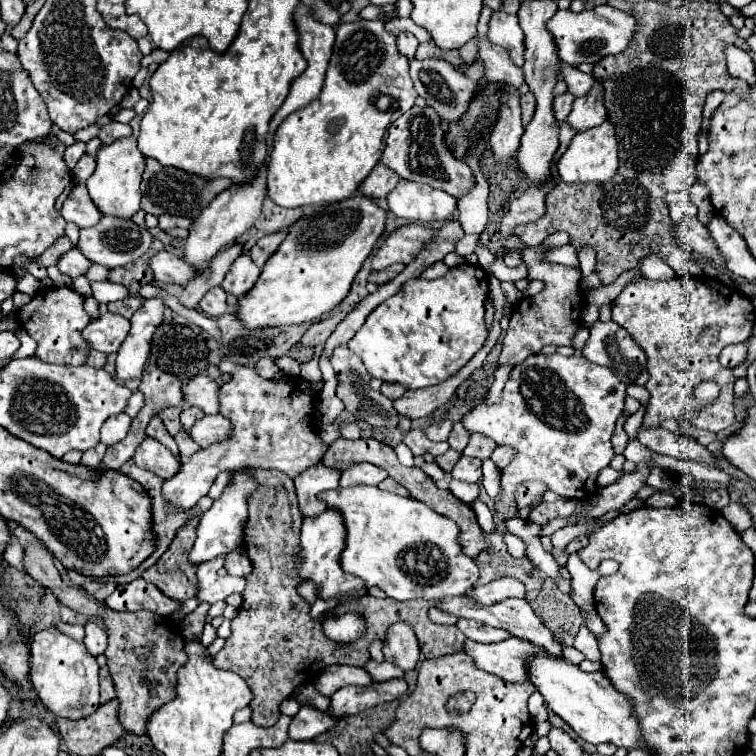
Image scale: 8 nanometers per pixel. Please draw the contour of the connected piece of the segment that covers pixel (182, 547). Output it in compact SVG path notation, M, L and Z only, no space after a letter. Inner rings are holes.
M197 520L185 524L177 532L169 550L159 558L159 562L151 566L147 572L143 572L145 582L155 584L165 596L177 602L185 602L187 598L193 598L197 592L197 568L187 562L187 554L195 538L195 528Z

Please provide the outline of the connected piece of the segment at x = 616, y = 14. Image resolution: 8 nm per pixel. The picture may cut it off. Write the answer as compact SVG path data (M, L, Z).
M595 6L593 10L583 10L579 14L571 10L557 10L557 14L547 22L547 30L553 36L559 60L571 66L579 66L583 62L595 64L607 54L619 54L625 50L635 32L635 18L611 6Z

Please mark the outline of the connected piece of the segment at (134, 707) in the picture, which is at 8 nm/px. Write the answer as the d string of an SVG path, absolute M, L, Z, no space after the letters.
M31 542L27 552L25 552L25 570L31 578L35 578L41 586L49 588L61 604L67 608L87 614L91 618L99 618L103 622L103 628L107 632L109 644L105 650L107 658L107 668L115 684L117 700L119 700L119 722L121 726L133 734L133 736L143 736L147 734L147 720L149 714L157 712L165 702L173 700L173 690L177 686L177 670L185 666L185 650L183 650L183 636L181 632L177 634L171 630L165 618L149 612L149 610L139 610L139 612L113 612L109 610L103 602L83 594L77 586L69 586L61 580L59 570L55 568L51 554L47 552L45 544L41 542Z

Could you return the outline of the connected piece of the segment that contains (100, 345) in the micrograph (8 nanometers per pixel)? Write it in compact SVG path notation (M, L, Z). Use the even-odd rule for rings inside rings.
M107 312L101 318L91 320L83 330L83 336L93 350L111 354L119 350L123 338L129 334L129 326L131 322L127 318Z

